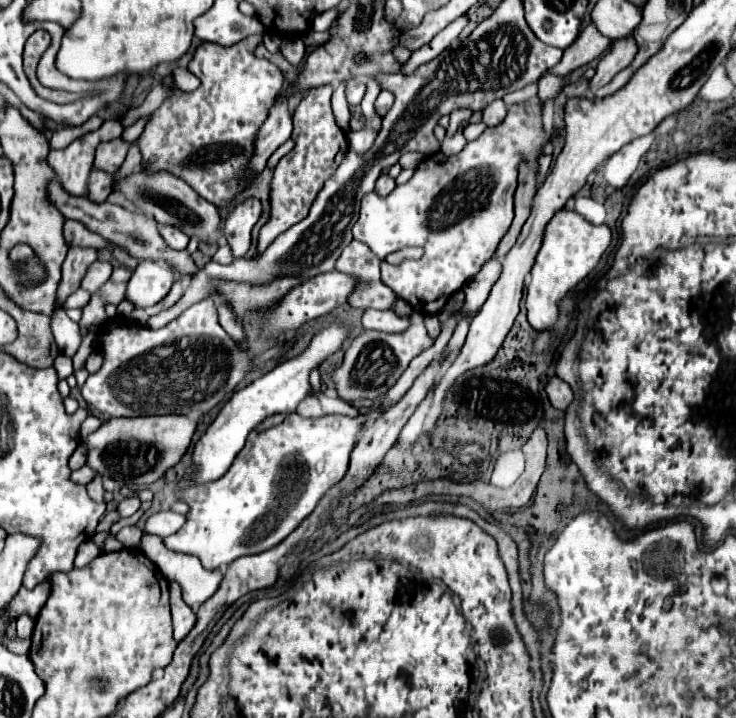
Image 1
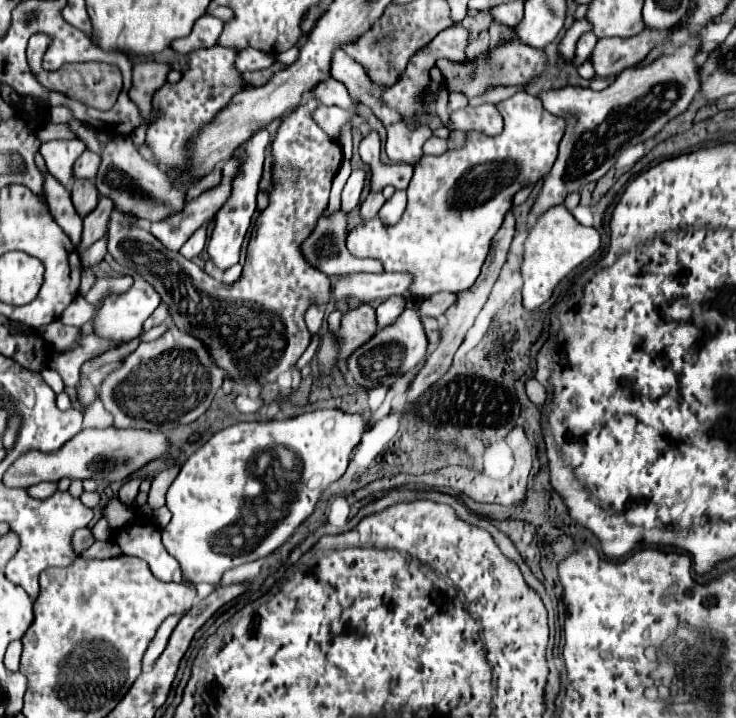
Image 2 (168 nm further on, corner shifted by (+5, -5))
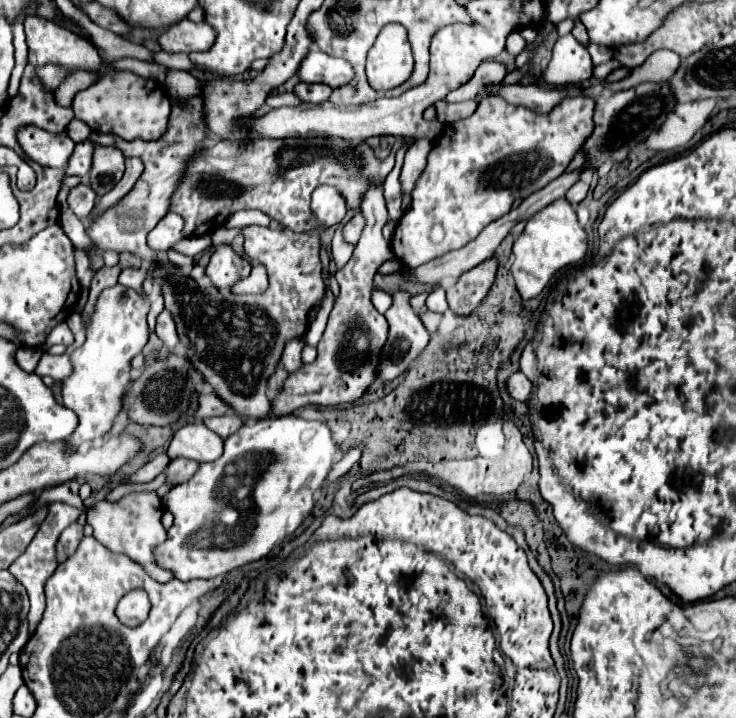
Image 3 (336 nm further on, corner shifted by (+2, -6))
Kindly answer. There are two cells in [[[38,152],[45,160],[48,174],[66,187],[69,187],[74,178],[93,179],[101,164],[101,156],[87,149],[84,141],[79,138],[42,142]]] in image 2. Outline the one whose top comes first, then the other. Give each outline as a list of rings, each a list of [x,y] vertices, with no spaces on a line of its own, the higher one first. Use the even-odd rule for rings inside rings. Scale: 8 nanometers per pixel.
[[[79,138],[49,140],[41,143],[38,152],[45,160],[48,174],[52,175],[61,185],[69,187],[73,180],[73,164],[85,148],[86,144]]]
[[[85,148],[82,155],[73,164],[73,179],[93,179],[101,164],[101,156]]]

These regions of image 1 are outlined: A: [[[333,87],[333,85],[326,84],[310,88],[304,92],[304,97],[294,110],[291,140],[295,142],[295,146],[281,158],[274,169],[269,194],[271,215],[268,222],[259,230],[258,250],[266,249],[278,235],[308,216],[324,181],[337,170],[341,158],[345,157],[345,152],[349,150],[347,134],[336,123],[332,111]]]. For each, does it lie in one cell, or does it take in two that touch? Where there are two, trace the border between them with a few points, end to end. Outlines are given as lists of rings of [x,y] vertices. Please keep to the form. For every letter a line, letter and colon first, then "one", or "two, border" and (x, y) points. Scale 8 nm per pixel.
A: one

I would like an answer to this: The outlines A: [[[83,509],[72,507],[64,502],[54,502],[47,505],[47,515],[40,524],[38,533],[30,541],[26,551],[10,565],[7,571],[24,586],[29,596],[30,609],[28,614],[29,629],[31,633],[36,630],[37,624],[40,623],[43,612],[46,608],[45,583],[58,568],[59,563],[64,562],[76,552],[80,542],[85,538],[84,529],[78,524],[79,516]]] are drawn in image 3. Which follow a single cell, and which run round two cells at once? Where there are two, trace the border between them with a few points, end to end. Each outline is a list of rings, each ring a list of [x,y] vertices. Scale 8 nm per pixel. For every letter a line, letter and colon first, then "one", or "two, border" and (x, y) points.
A: two, border (76, 522), (70, 523), (57, 539), (55, 556), (59, 562)

